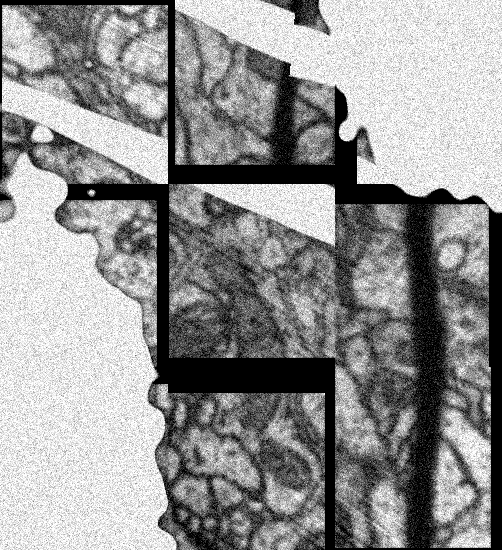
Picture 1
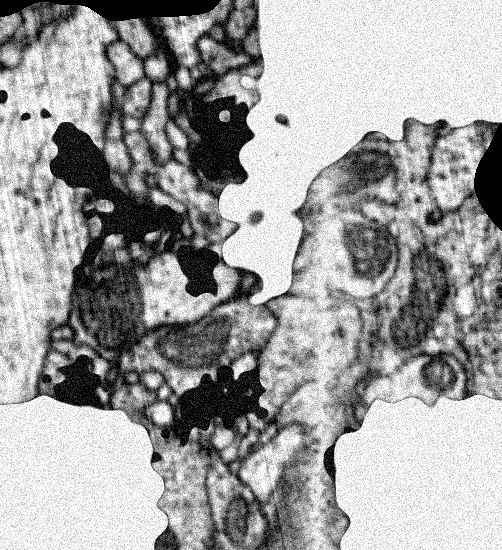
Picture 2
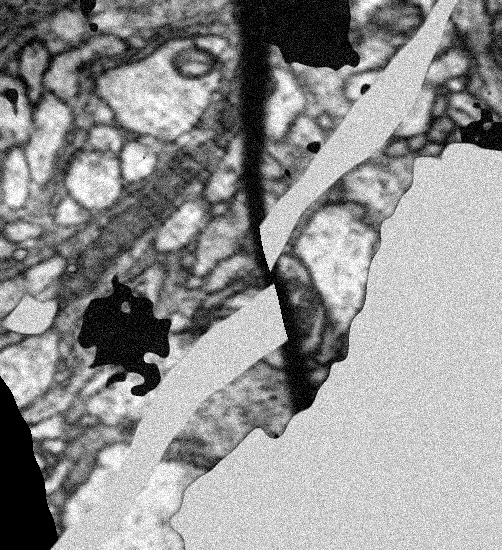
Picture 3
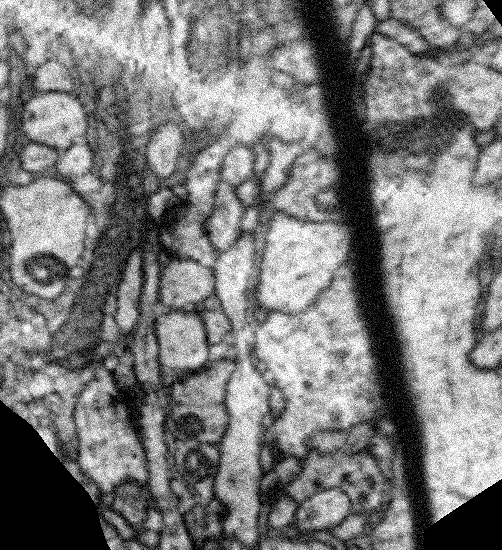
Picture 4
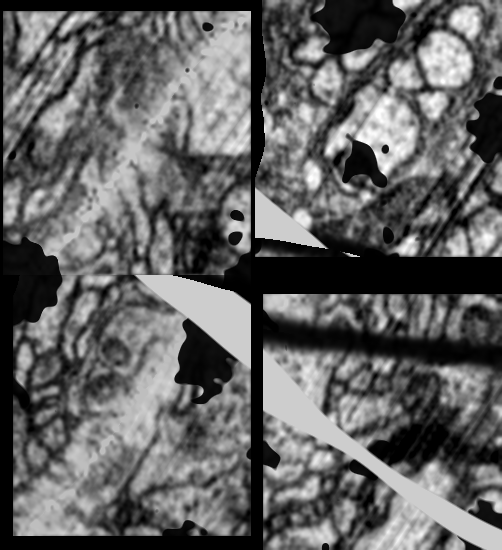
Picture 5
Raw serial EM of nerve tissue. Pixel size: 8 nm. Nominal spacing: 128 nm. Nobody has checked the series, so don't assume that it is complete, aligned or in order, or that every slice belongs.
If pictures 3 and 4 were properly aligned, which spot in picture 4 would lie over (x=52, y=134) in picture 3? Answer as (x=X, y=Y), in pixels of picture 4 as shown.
(x=2, y=127)

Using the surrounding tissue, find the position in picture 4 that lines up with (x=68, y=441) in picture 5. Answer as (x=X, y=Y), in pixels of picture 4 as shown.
(x=193, y=526)

